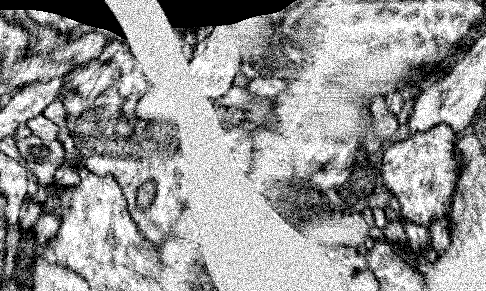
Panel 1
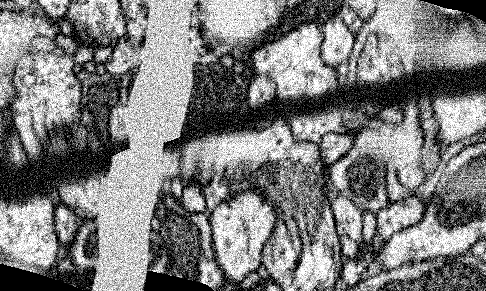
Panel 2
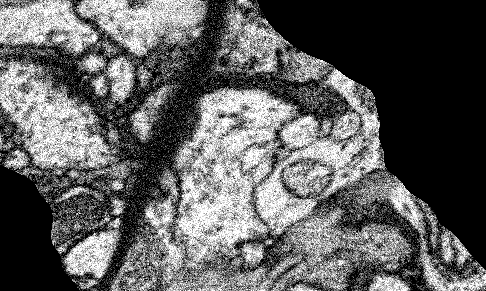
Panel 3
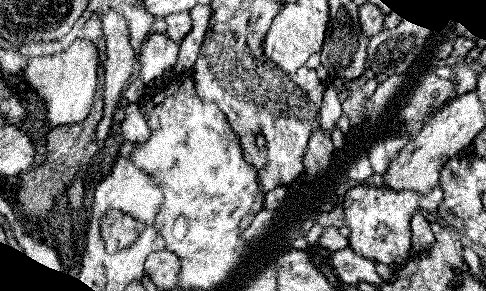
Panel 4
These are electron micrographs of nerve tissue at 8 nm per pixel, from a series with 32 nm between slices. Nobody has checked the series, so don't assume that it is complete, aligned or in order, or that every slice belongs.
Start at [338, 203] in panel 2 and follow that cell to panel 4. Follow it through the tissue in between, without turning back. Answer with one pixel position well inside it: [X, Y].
[180, 26]

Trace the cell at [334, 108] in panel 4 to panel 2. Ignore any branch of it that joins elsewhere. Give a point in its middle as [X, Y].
[191, 150]

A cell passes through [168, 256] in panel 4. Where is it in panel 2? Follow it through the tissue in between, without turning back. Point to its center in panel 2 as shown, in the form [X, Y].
[337, 44]

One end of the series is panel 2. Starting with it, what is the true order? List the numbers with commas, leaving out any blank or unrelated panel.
2, 1, 3, 4

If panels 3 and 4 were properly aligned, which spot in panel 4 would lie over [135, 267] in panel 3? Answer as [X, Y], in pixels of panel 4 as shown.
[232, 53]

